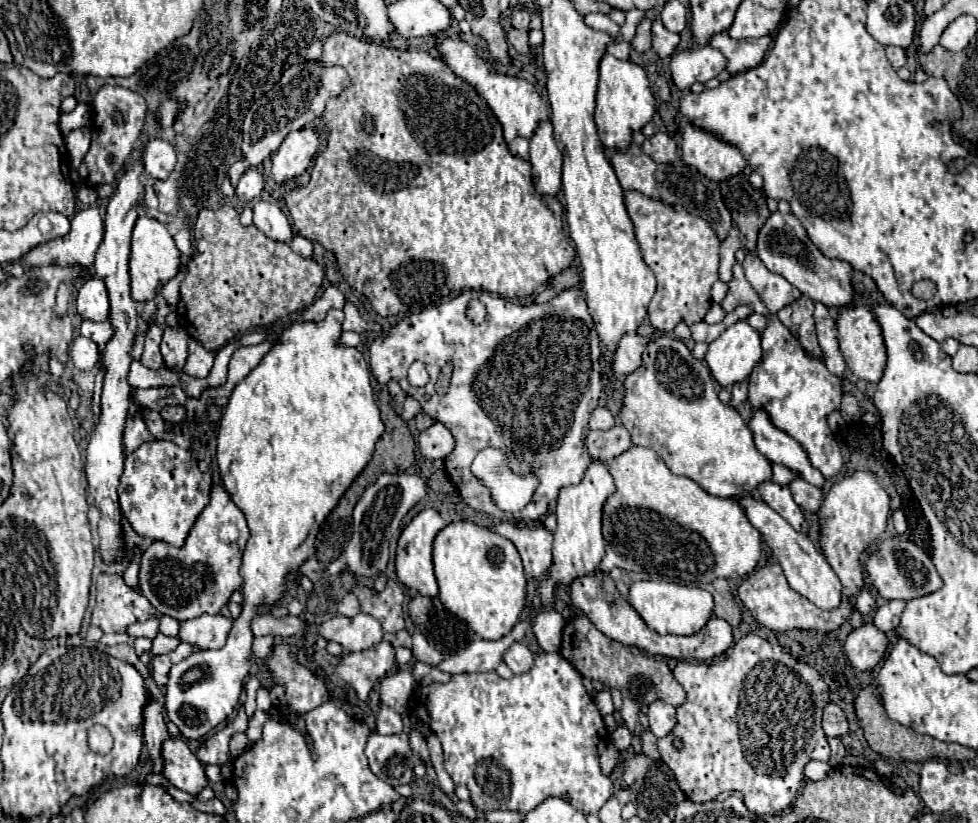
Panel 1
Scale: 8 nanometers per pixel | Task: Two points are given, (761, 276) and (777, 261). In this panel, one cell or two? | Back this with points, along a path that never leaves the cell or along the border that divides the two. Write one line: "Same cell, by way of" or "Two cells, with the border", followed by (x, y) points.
Two cells, with the border (755, 252), (757, 257), (765, 264), (765, 267), (769, 268), (769, 271), (785, 277), (791, 285), (802, 291), (802, 296)

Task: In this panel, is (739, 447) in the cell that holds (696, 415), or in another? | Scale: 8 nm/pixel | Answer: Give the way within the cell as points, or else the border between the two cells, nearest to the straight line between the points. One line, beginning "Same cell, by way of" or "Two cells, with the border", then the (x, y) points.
Same cell, by way of (717, 433)

